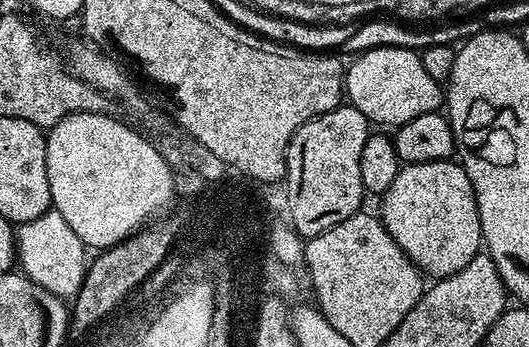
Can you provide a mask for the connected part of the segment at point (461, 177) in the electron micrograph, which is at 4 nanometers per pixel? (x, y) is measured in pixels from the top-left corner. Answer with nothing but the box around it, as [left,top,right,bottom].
[381,159,484,277]

